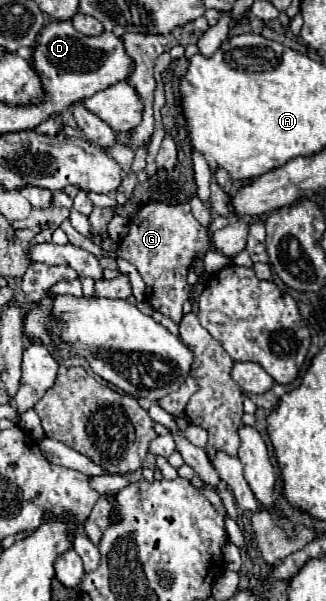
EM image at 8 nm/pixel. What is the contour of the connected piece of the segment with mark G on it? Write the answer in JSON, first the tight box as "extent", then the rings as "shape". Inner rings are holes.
{"extent":[60,202,210,322],"shape":[[[150,202],[142,206],[138,214],[132,218],[130,232],[120,242],[118,252],[104,252],[90,238],[76,232],[70,220],[64,220],[60,228],[68,234],[70,244],[92,252],[96,258],[100,258],[102,254],[108,254],[112,258],[122,256],[130,264],[134,264],[146,282],[146,298],[152,304],[152,308],[172,318],[174,322],[182,320],[182,304],[188,300],[188,292],[190,292],[190,286],[186,282],[188,268],[194,262],[194,258],[202,258],[210,248],[208,230],[192,216],[188,202],[186,206],[184,204],[174,206],[174,204],[164,204],[164,202]]]}

